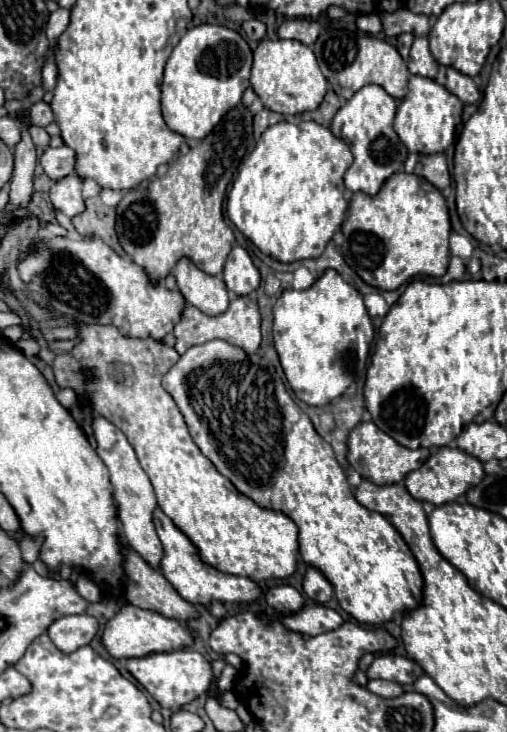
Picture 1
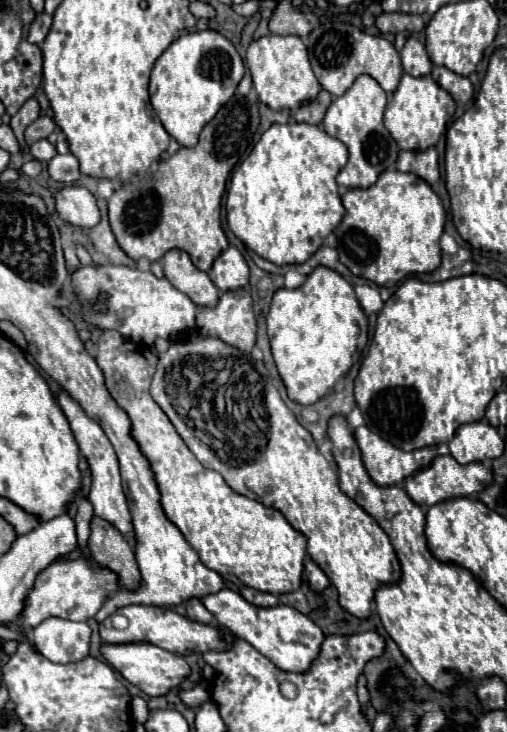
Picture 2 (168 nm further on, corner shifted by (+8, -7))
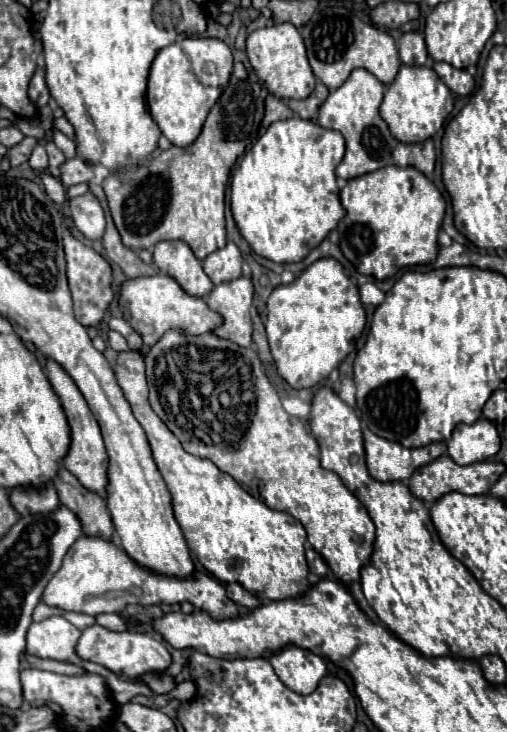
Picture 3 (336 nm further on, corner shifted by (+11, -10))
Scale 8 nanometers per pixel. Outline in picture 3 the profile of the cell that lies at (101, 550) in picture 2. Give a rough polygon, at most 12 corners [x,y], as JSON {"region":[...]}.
{"region":[[66,468],[52,484],[84,534],[112,538],[110,512]]}

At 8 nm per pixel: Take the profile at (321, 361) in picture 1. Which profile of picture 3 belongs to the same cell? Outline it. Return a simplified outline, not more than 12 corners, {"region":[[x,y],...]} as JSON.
{"region":[[320,258],[268,296],[278,374],[312,388],[366,324],[358,286]]}

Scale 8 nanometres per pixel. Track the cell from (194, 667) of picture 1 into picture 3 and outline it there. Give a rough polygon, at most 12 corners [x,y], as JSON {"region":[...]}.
{"region":[[82,630],[76,654],[130,680],[172,662],[146,632]]}

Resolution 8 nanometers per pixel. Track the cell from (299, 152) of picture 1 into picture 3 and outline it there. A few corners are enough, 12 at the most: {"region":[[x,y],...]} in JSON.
{"region":[[270,124],[230,182],[256,254],[300,262],[344,216],[344,136]]}

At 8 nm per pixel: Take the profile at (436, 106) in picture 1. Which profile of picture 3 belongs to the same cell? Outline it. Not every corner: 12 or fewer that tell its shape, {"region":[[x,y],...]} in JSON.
{"region":[[402,64],[380,116],[400,142],[424,142],[452,112],[428,66]]}

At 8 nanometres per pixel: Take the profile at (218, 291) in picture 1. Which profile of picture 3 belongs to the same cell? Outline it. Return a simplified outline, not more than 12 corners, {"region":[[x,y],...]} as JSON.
{"region":[[182,240],[158,242],[154,264],[192,296],[214,286]]}

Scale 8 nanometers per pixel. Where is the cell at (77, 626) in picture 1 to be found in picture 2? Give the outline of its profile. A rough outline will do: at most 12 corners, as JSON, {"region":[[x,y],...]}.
{"region":[[51,617],[33,629],[49,661],[87,657],[87,623]]}

